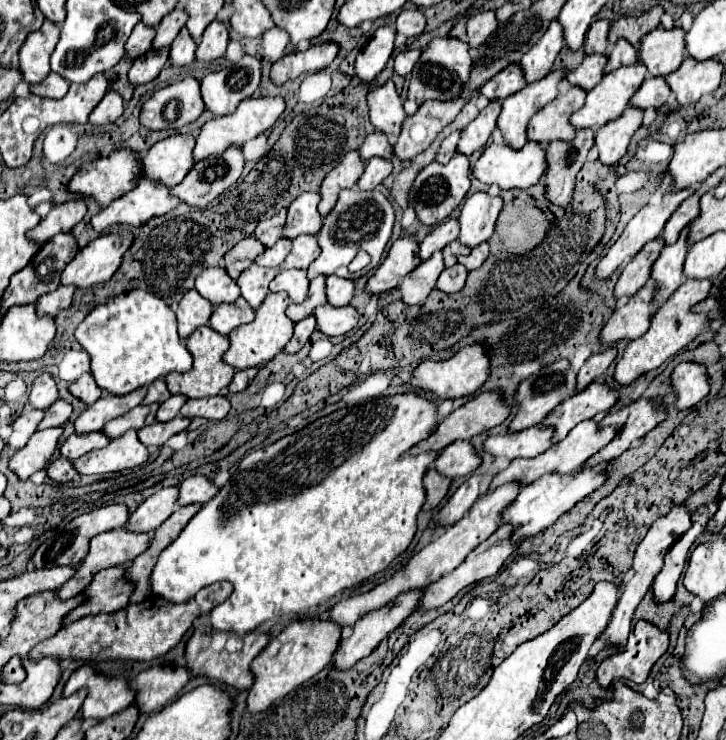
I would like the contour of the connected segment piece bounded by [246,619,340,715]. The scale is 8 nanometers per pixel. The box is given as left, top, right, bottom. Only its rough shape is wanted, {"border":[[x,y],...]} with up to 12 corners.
{"border":[[290,623],[252,661],[246,713],[330,663],[340,627]]}

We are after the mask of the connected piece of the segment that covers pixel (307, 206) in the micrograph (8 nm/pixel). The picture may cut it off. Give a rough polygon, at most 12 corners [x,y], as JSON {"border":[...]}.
{"border":[[306,191],[288,207],[284,237],[318,233],[320,193]]}

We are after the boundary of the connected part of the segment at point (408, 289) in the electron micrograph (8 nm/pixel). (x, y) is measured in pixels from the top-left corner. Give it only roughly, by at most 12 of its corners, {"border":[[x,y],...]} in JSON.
{"border":[[442,251],[400,283],[402,301],[422,303],[444,271]]}

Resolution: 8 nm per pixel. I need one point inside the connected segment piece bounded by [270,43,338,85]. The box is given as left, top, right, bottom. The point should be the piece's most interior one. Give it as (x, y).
(316, 58)

